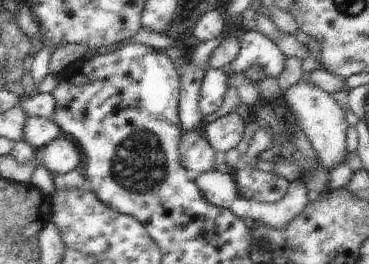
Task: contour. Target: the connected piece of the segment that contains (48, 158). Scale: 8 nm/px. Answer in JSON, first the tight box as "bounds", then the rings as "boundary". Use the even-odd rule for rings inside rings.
{"bounds":[42,135,82,177],"boundary":[[[58,135],[42,149],[42,165],[52,177],[76,169],[76,165],[82,161],[80,149],[68,137]]]}

